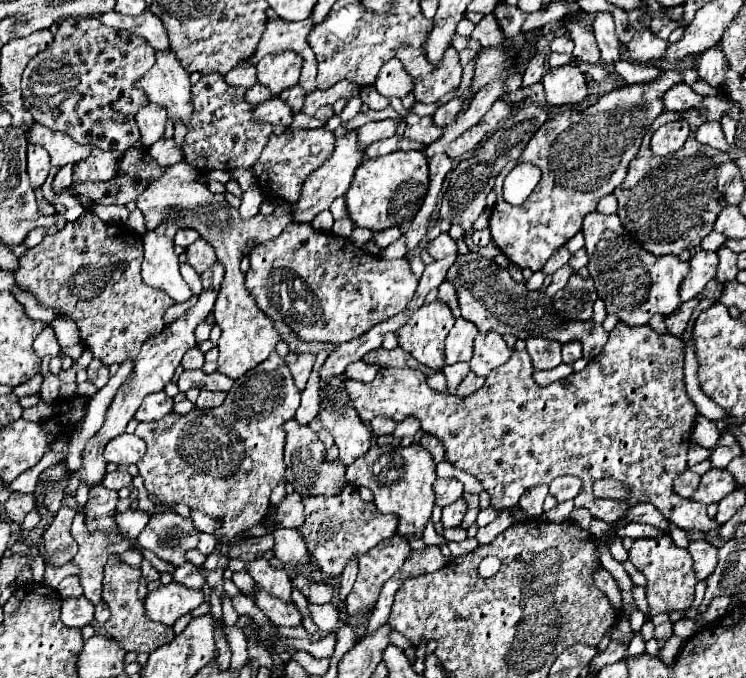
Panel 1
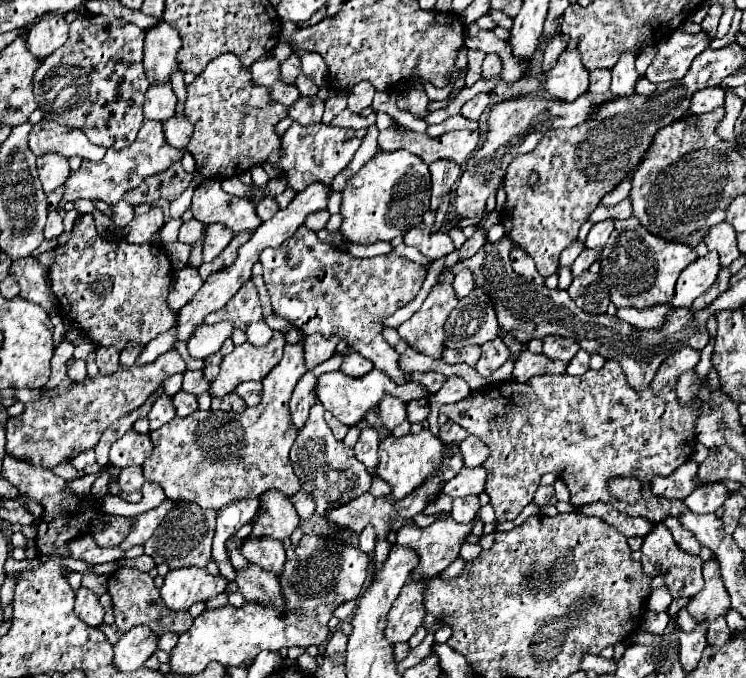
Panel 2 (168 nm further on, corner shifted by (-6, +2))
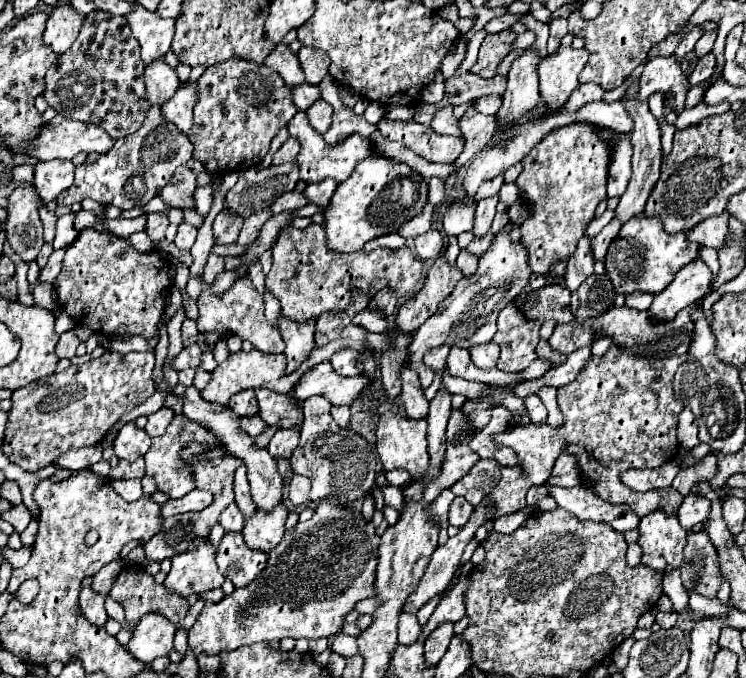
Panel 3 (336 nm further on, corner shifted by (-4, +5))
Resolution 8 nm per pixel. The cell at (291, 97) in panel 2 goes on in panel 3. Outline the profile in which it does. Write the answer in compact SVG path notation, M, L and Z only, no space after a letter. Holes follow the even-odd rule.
M308 83L292 87L292 99L294 99L294 105L304 111L310 107L310 103L320 99L320 89L316 85L308 85Z

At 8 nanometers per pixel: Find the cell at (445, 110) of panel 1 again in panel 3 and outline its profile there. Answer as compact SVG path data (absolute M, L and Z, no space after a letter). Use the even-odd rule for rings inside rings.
M488 95L488 97L476 99L472 107L474 107L478 113L484 113L484 115L496 115L498 109L500 109L500 105L502 105L502 97L498 97L498 95Z

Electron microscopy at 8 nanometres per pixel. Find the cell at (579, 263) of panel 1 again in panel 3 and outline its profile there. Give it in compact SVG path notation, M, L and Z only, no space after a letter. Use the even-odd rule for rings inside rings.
M628 77L626 79L626 91L620 97L622 105L626 107L626 111L630 111L630 117L634 119L634 131L630 133L632 139L632 147L634 147L634 155L632 155L632 177L628 183L626 193L620 197L618 207L614 209L614 219L622 219L622 223L626 223L630 217L638 215L644 211L644 203L654 187L654 183L660 177L660 161L662 161L662 147L660 147L660 127L656 117L650 113L648 103L638 103L638 99L634 99L634 95L638 95L638 79ZM626 95L630 95L630 99L626 99Z

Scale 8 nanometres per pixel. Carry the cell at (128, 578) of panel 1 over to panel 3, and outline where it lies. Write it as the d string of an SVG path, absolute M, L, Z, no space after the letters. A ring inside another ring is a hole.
M128 565L118 573L116 583L110 589L110 595L114 601L118 601L124 607L124 615L126 615L126 623L134 625L140 621L142 615L146 613L160 613L166 619L170 619L174 625L178 625L186 613L188 613L188 601L184 597L178 597L176 593L168 591L164 585L154 583L154 577L150 573L146 573L142 567L138 565Z

